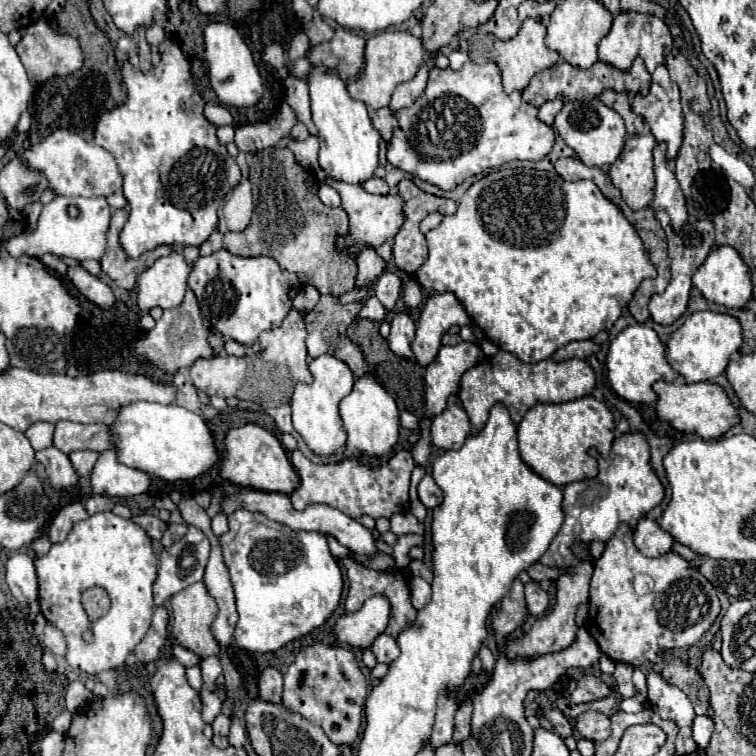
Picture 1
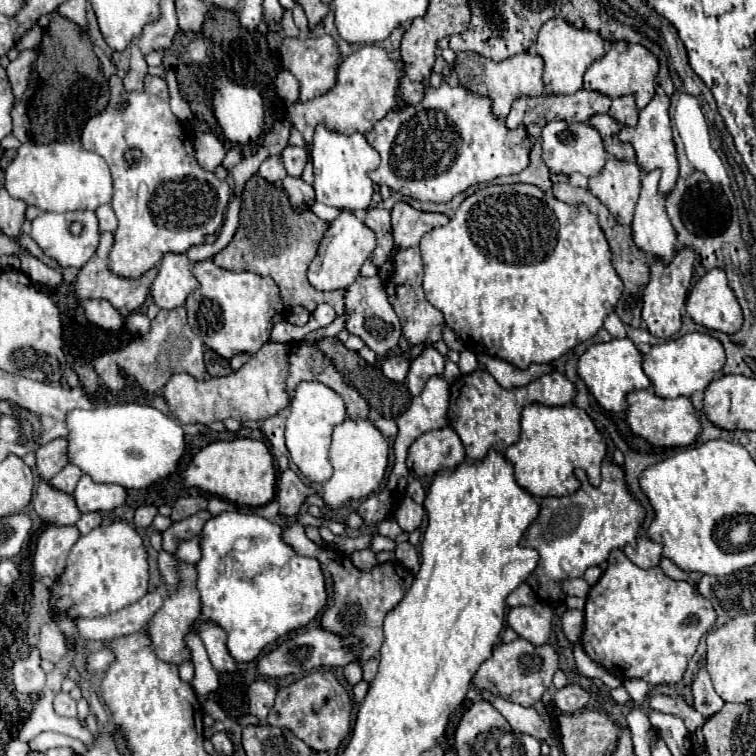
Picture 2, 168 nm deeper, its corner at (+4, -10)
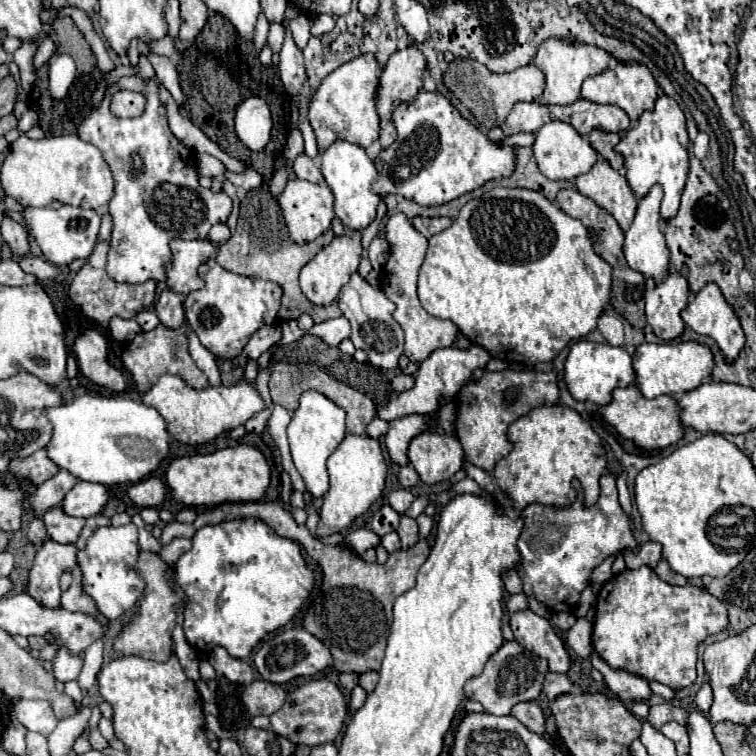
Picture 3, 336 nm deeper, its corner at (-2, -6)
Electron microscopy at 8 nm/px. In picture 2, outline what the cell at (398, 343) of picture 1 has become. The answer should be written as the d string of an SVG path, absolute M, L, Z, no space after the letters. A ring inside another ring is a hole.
M391 354L383 360L383 374L391 380L391 382L403 382L405 376L409 372L409 362L405 356L401 354Z

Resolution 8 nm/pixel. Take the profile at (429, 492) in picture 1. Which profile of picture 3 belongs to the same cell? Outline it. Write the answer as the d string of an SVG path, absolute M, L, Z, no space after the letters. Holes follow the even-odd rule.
M407 464L399 470L399 482L403 488L415 488L419 484L419 474L415 472L415 468L411 464Z

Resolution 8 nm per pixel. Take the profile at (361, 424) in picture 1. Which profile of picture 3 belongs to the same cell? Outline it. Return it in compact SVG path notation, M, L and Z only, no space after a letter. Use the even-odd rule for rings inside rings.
M347 434L343 442L335 448L335 452L329 456L327 468L331 486L329 492L323 496L323 506L319 512L319 536L343 532L359 514L363 514L381 496L387 476L387 464L381 444L377 438L371 438L367 434Z

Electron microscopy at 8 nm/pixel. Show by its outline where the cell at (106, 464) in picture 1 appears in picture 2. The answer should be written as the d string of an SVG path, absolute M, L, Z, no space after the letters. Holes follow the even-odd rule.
M81 476L73 490L73 498L81 514L113 510L125 502L125 494L125 488L117 484L95 484L89 476Z

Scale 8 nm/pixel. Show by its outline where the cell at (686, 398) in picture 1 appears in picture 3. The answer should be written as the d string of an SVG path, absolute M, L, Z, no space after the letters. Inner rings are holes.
M633 384L627 388L617 388L613 392L611 404L607 404L601 410L603 418L619 430L623 438L633 440L637 446L647 448L647 450L657 450L657 448L667 448L671 444L677 444L683 434L685 426L681 424L681 408L677 404L677 398L673 396L659 396L659 398L645 398L641 396L641 390Z

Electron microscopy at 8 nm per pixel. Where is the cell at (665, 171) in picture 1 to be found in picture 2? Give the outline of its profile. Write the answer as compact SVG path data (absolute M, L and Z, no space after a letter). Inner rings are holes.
M653 170L653 172L647 172L647 174L641 176L641 196L639 196L639 202L635 206L635 216L633 216L633 222L631 222L631 230L633 230L633 242L639 250L643 250L649 256L661 258L663 264L669 264L675 256L677 236L675 236L675 230L671 228L671 222L667 220L665 198L657 190L659 174L661 174L659 170Z

